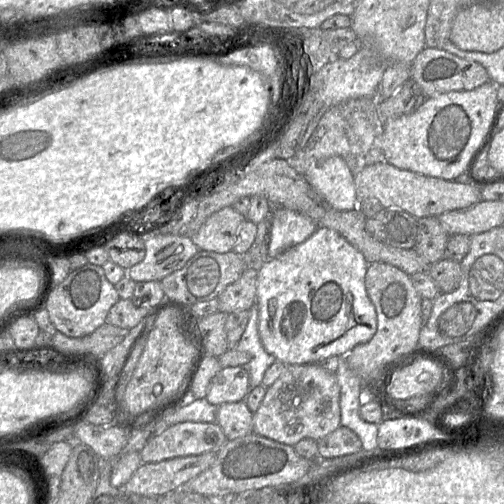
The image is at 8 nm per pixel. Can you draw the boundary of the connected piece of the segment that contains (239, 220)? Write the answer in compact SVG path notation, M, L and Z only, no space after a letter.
M232 206L225 207L209 216L191 239L199 250L228 253L233 251L245 219Z

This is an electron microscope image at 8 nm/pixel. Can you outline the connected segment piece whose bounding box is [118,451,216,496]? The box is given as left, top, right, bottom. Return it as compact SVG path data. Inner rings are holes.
M210 451L199 455L177 457L156 463L142 463L130 480L123 487L118 488L124 488L128 492L142 496L164 496L167 493L173 493L175 490L179 490L182 485L207 470L215 460L216 451Z

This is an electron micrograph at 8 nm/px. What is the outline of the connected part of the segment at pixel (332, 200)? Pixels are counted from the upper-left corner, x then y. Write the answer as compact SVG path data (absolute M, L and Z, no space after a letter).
M329 157L322 161L318 166L309 167L303 176L330 207L339 211L358 209L358 198L356 195L354 176L344 159L341 157Z

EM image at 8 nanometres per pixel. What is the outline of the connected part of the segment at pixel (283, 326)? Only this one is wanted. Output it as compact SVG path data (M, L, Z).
M318 227L304 242L292 246L275 258L269 258L257 272L257 291L255 305L258 308L258 331L264 349L277 361L286 365L320 363L331 356L345 357L357 345L368 342L376 333L377 314L366 291L365 275L368 262L363 254L335 230Z

